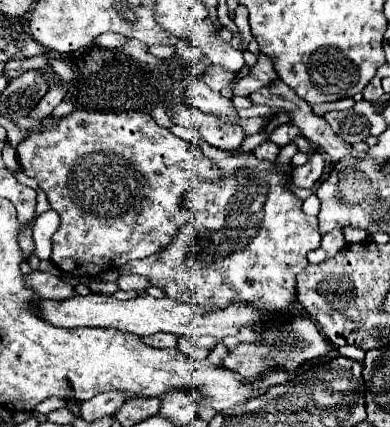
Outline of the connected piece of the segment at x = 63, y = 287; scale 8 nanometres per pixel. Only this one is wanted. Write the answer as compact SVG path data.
M32 271L32 273L26 275L24 287L32 289L36 295L40 295L44 299L68 299L68 297L74 297L72 285L68 285L66 281L58 279L52 273Z

